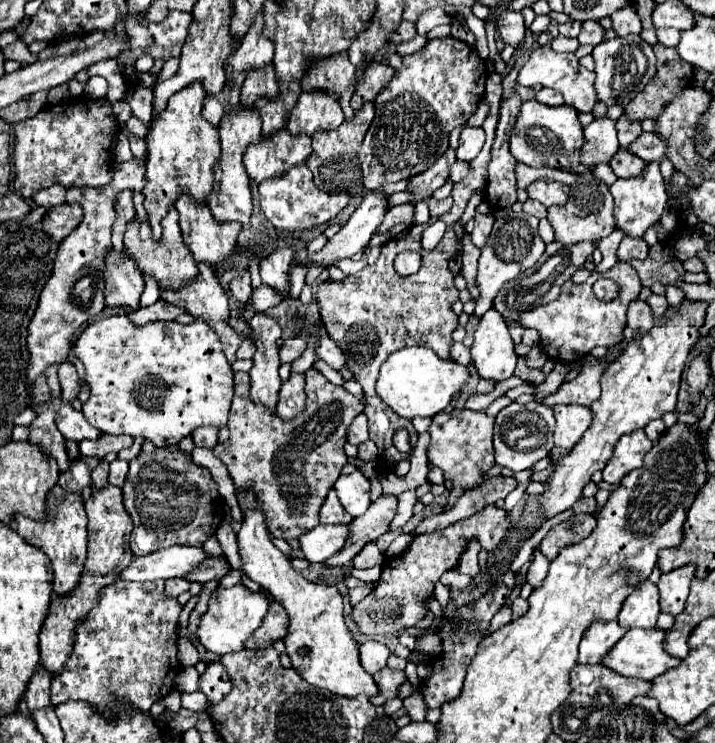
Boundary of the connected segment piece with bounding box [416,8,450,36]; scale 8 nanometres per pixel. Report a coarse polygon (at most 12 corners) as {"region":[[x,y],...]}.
{"region":[[434,8],[418,18],[416,30],[426,36],[438,24],[448,24],[450,16]]}

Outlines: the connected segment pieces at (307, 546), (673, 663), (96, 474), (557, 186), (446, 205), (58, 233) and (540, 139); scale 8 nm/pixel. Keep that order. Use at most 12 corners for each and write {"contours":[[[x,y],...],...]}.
{"contours":[[[320,524],[300,536],[308,562],[326,562],[350,526]],[[628,630],[602,664],[654,680],[682,662],[664,650],[666,630]],[[100,460],[94,468],[92,486],[108,486],[108,462]],[[562,182],[530,184],[530,198],[544,206],[564,206],[570,186]],[[452,196],[442,202],[428,200],[430,216],[440,218],[452,208]],[[80,206],[46,212],[42,232],[62,242],[82,218]],[[522,104],[512,156],[534,168],[580,164],[574,106]]]}

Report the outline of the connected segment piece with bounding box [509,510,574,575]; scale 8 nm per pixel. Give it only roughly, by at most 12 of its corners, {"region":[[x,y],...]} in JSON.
{"region":[[572,510],[547,520],[520,548],[510,566],[514,575],[530,558],[549,530],[570,520]]}

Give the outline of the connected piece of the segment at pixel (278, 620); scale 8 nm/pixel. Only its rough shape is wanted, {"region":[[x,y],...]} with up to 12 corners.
{"region":[[272,600],[262,626],[246,642],[252,650],[284,640],[288,614]]}

